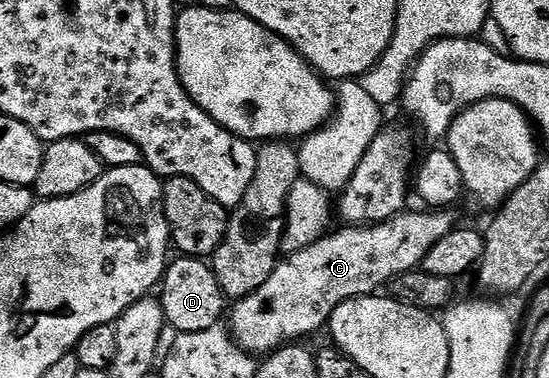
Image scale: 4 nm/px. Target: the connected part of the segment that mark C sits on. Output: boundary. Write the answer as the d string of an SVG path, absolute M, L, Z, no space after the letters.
M419 209L423 211L404 210L403 214L386 219L384 223L370 225L343 225L340 231L332 230L323 235L315 244L294 252L280 261L269 281L249 297L238 300L229 311L229 330L236 343L244 351L252 353L270 353L292 341L303 341L306 335L319 331L331 322L331 315L341 305L358 295L376 294L383 286L390 284L399 275L414 271L422 264L423 258L453 229L452 212L447 209Z

